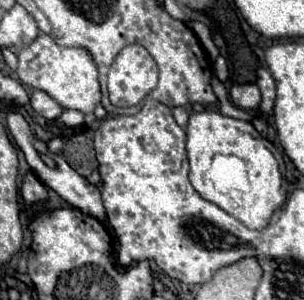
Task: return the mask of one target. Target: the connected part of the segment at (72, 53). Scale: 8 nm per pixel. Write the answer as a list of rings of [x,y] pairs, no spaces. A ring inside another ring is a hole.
[[[41,33],[29,47],[19,49],[17,75],[21,83],[41,89],[51,95],[63,109],[77,109],[81,113],[91,113],[101,101],[99,73],[87,49],[81,47],[61,47],[49,35]]]

